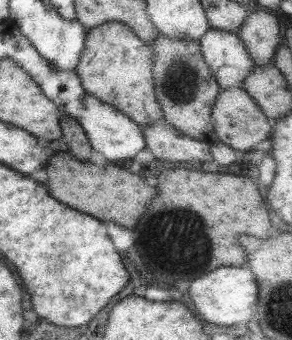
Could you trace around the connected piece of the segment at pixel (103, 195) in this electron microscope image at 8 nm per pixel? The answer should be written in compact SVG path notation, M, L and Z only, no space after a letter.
M57 153L49 159L44 169L47 173L47 191L55 201L77 209L79 213L97 217L99 221L113 221L125 229L133 229L139 215L143 215L149 205L155 189L145 185L145 180L114 163L105 163L100 167L89 161L79 161L71 154Z

